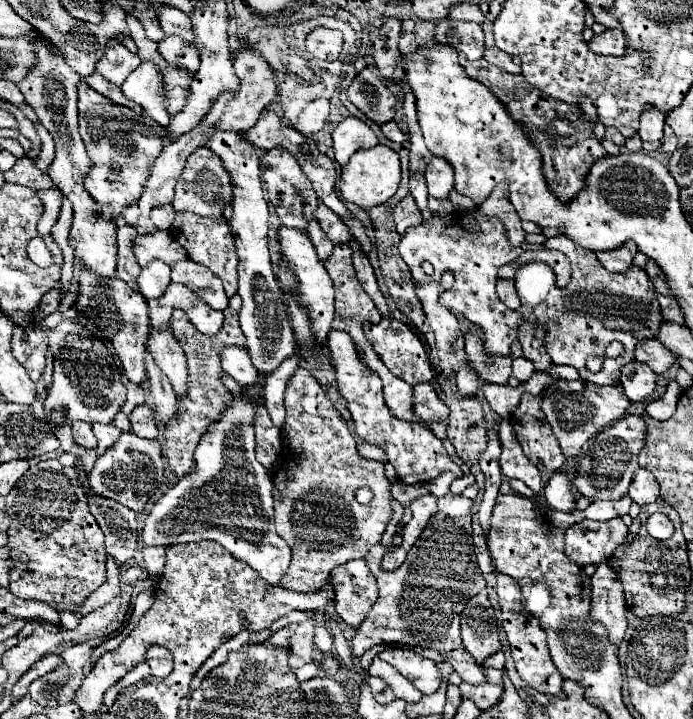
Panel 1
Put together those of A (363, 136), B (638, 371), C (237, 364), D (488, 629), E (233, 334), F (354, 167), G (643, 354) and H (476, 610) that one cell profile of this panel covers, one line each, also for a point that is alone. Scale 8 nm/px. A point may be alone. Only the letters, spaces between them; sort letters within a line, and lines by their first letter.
A
B
C
D H
E
F
G

